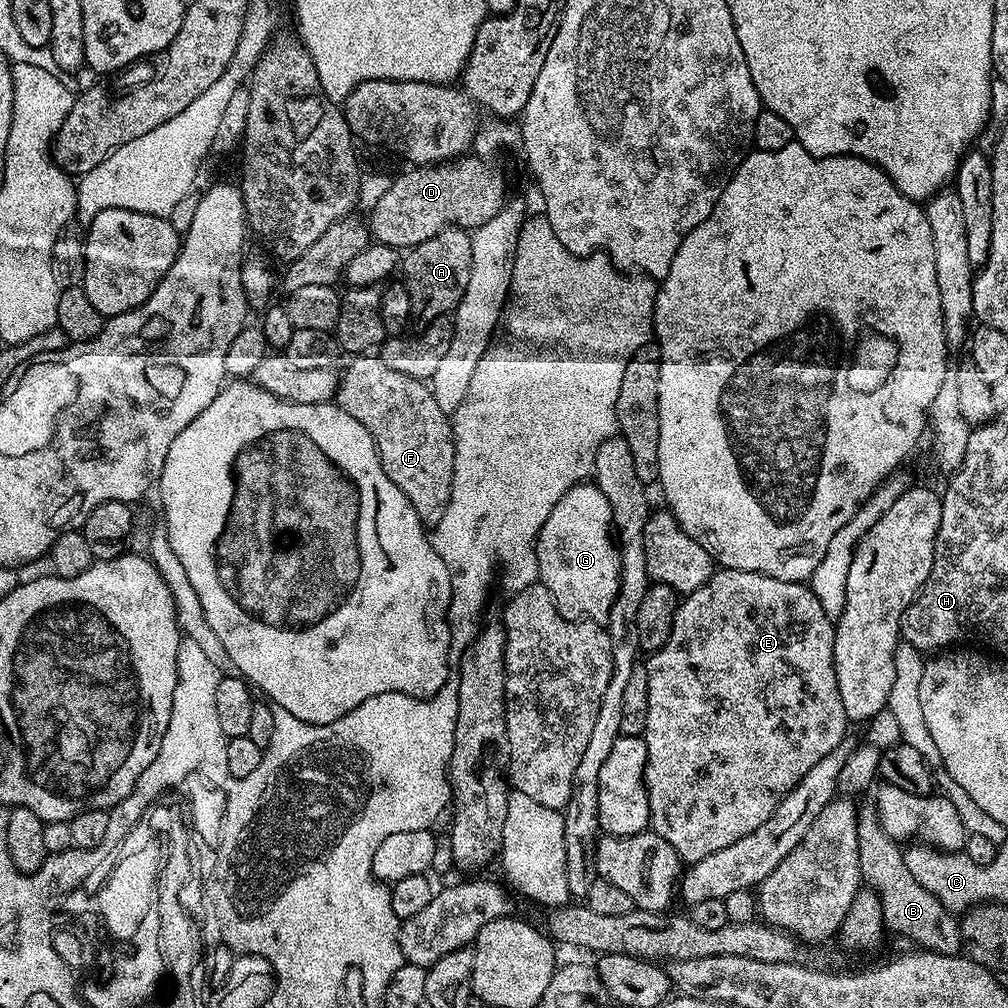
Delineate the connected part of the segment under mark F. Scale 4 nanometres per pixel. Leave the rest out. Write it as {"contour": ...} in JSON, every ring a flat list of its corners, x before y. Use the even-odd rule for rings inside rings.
{"contour":[[356,354,351,357,348,369,343,369,340,385,336,388,335,404,350,418,358,418,362,426,374,438,376,452,380,455,382,470,410,498,418,518,426,526,434,526,442,522,442,514,446,514,446,506,450,506,450,488,454,482,454,450,456,439,452,436,452,422,449,413,444,412,435,401,431,387,425,381,415,380,406,374,398,374,391,366,382,362,379,354]]}

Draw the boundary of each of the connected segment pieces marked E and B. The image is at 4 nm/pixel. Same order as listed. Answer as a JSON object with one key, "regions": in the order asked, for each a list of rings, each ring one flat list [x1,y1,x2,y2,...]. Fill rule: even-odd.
{"regions":[[[720,568,712,573,710,582,698,590,687,593,677,603,676,613,672,619,670,638,657,652,647,657,646,667,650,682,650,706,646,710,646,762,644,763,644,785,648,791,650,802,651,831,657,832,680,855,681,861,697,864,702,858,710,858,718,850,730,846,730,842,738,842,738,838,746,838,750,830,758,830,770,814,802,782,806,770,814,766,814,762,826,758,838,742,842,742,850,728,846,718,846,710,842,706,842,694,838,694,838,678,834,666,834,638,836,626,822,610,822,602,812,593,811,587,804,582,786,582,782,578,770,578,766,574]],[[873,801,863,802,857,807,858,812,858,858,859,870,863,883,879,898,882,906,885,929,897,932,900,936,909,936,917,949,925,952,937,952,943,956,955,956,962,948,960,921,953,913,947,912,923,886,914,882,914,874,906,870,904,853,899,841,886,833,882,826,877,806]]]}

